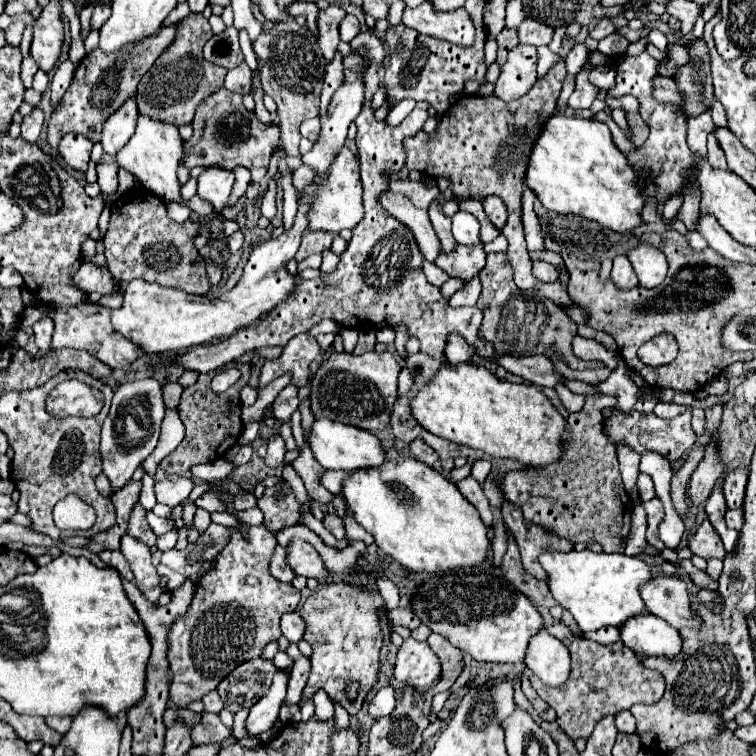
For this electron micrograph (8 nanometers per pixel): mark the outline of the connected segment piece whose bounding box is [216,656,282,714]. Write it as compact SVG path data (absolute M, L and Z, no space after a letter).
M262 656L240 664L216 688L224 702L224 708L232 714L242 708L252 708L270 690L270 680L280 670L282 668L276 668L272 660L266 660Z

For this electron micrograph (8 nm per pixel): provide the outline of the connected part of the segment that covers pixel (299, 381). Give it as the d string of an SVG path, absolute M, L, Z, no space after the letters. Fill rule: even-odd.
M308 334L294 336L276 360L264 360L258 376L258 390L270 384L274 378L290 372L294 386L304 386L310 378L310 364L320 354L320 344Z

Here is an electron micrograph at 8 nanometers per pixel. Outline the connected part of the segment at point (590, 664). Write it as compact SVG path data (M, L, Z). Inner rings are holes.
M556 622L546 628L552 636L556 636L562 644L568 646L572 656L572 672L566 684L558 688L548 688L536 676L530 678L532 688L538 696L556 710L558 726L572 738L588 738L592 734L594 724L608 714L616 714L620 710L628 710L634 704L654 704L664 694L664 678L654 672L646 670L636 654L626 648L626 644L598 644L584 636L576 636L566 624Z

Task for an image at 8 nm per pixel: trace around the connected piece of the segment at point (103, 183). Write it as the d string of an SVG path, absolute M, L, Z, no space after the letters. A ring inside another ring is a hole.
M112 162L112 164L96 164L96 172L98 172L98 184L102 188L104 194L116 194L118 192L118 172L120 164Z

